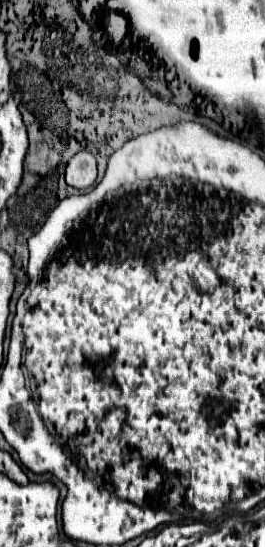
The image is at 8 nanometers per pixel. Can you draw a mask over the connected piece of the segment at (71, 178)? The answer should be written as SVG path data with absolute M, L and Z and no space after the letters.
M77 152L75 158L69 160L67 172L65 172L67 184L79 190L91 188L97 178L97 162L89 152Z

